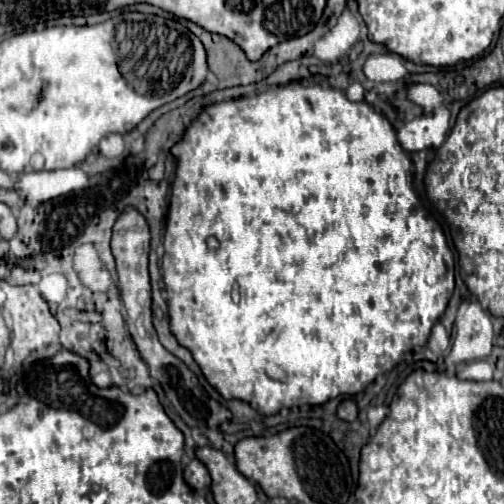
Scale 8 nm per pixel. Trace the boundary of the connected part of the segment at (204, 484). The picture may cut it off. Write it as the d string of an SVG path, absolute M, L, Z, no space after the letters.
M191 460L189 466L185 468L185 482L199 494L205 494L211 488L211 476L209 470L201 460Z

